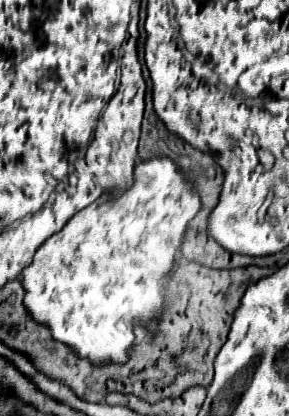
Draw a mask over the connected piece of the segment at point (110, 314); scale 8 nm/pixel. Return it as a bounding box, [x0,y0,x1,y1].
[24,157,200,363]

